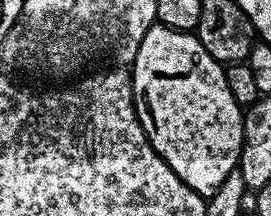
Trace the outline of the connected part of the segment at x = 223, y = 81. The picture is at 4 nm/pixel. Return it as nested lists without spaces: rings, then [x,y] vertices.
[[[156,23],[139,40],[139,50],[129,72],[139,122],[157,155],[197,195],[205,199],[214,195],[217,187],[237,168],[243,150],[244,110],[229,91],[226,68],[205,51],[194,32],[182,33]]]

